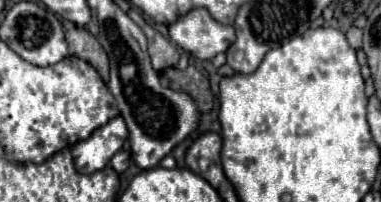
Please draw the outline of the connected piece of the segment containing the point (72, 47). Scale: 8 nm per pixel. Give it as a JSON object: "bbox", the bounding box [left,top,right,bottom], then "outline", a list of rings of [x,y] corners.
{"bbox":[65,27,109,81],"outline":[[[71,27],[65,31],[65,37],[67,37],[67,45],[69,45],[69,55],[75,55],[75,57],[91,63],[99,71],[99,75],[107,81],[109,59],[107,59],[107,53],[103,51],[103,47],[99,45],[99,41],[95,39],[95,35],[91,35],[87,29]]]}

